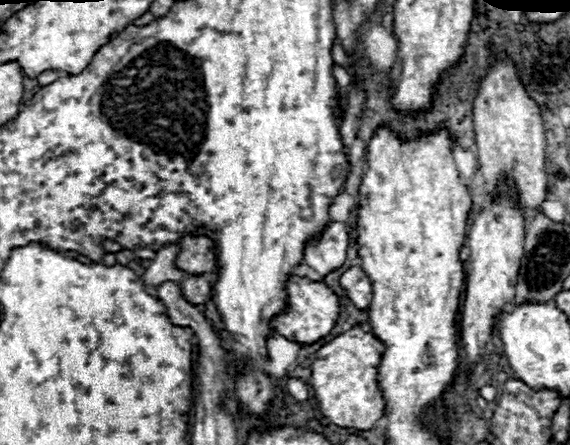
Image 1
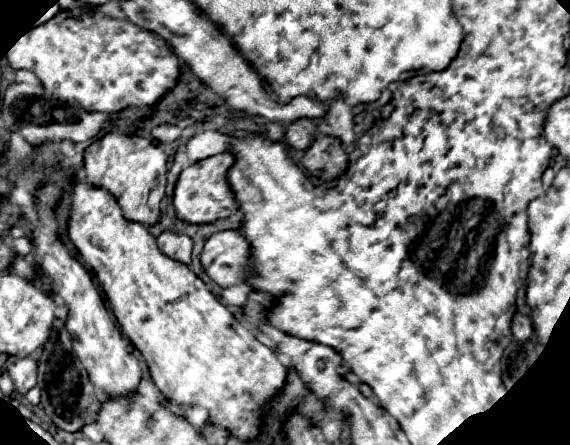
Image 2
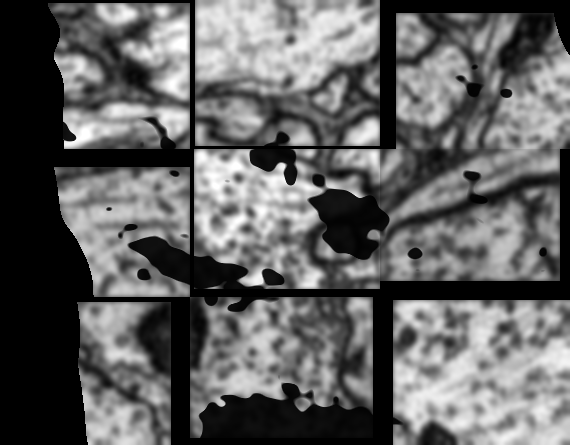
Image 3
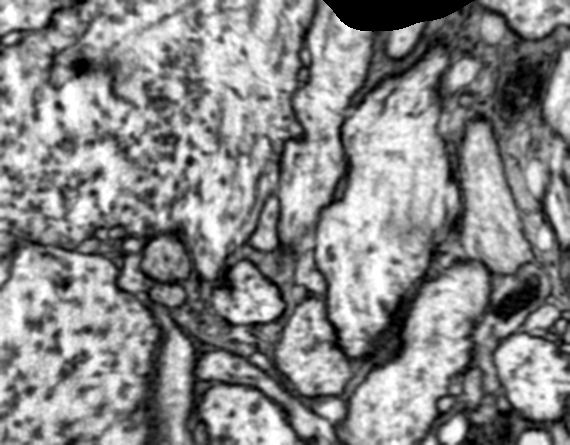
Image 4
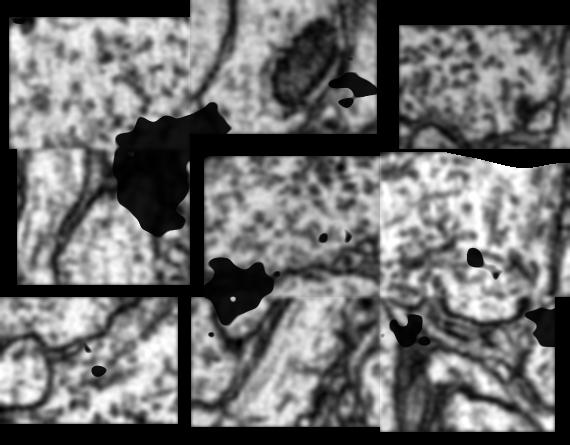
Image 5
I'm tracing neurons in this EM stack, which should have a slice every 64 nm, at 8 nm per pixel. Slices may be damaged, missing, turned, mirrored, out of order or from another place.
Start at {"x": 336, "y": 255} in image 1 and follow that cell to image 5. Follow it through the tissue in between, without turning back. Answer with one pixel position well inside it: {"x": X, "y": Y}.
{"x": 543, "y": 120}

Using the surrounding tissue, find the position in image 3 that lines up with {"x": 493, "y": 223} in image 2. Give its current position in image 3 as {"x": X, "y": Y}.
{"x": 157, "y": 365}

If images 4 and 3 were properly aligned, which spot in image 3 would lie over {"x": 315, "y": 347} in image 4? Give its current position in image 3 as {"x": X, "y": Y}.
{"x": 418, "y": 81}

